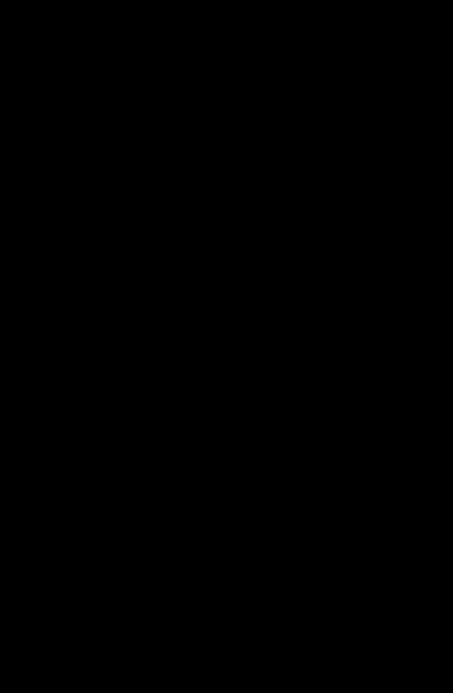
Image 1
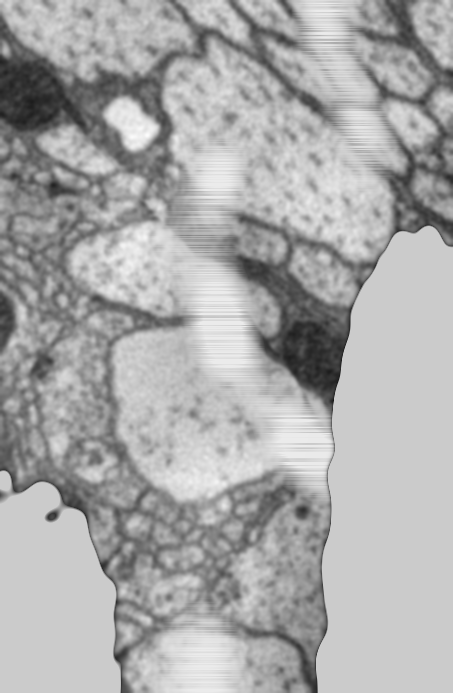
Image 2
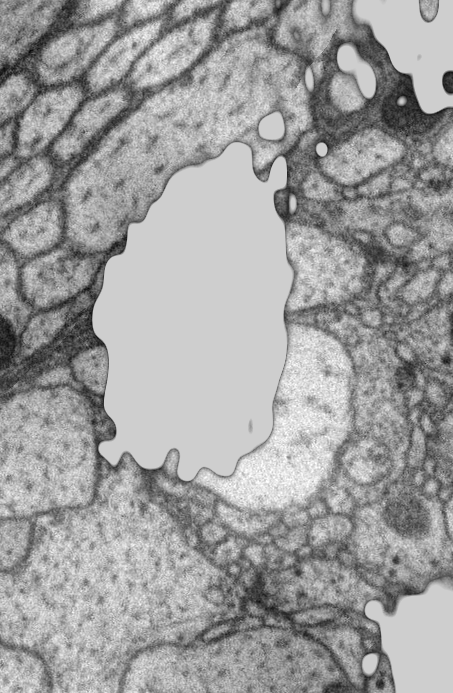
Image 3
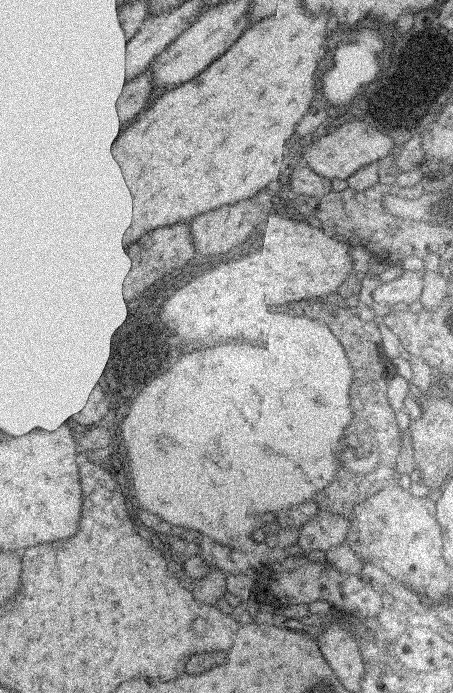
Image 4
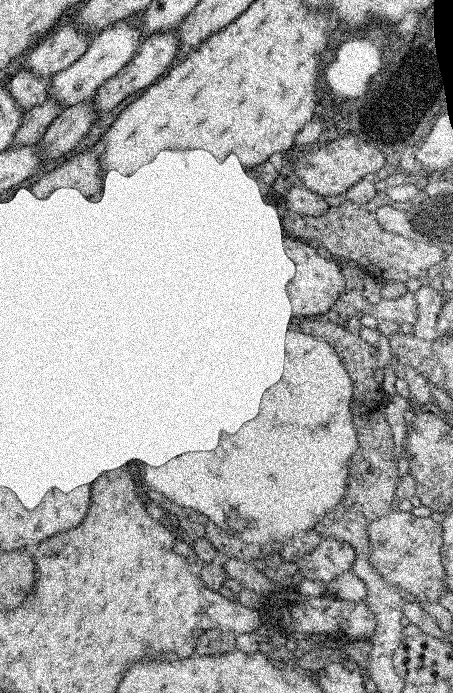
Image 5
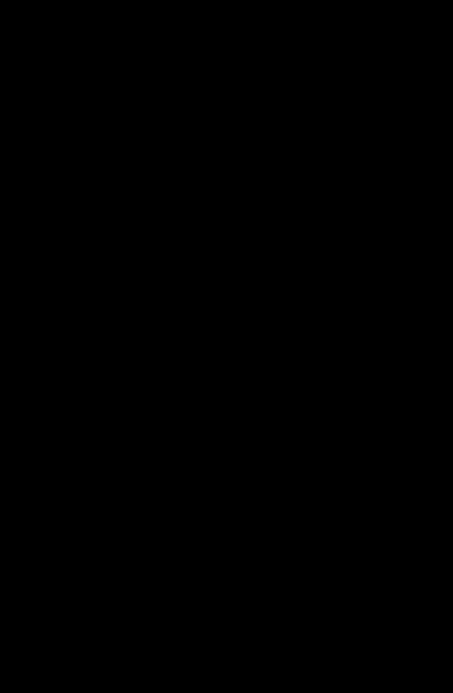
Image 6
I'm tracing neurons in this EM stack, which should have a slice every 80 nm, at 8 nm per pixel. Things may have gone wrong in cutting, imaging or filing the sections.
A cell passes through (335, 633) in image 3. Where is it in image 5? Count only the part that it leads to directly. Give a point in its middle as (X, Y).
(342, 681)

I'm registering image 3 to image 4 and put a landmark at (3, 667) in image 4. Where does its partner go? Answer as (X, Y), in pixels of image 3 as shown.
(17, 636)

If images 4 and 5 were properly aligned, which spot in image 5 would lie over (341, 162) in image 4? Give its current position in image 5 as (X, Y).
(336, 178)

